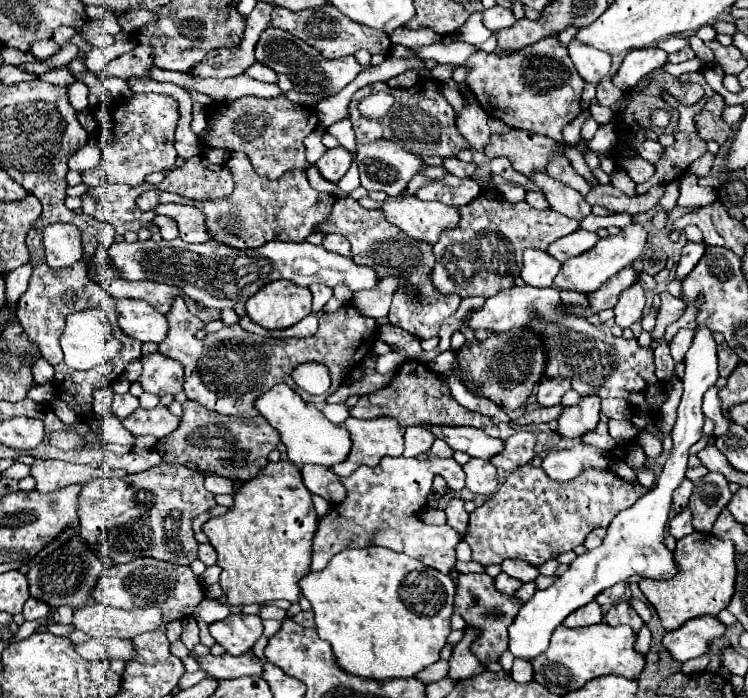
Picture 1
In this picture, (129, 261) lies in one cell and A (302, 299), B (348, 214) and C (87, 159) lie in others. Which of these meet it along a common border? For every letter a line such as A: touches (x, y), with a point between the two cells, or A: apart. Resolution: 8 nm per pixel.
A: touches (274, 281)
B: touches (366, 266)
C: apart

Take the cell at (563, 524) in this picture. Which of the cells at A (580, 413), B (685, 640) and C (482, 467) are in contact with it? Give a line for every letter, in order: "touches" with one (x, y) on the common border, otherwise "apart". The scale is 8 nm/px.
A: apart
B: apart
C: touches (492, 493)

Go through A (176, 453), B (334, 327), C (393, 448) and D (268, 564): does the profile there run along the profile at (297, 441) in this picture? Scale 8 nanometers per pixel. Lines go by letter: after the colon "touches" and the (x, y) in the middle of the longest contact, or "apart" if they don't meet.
A: touches (272, 427)
B: touches (289, 387)
C: touches (349, 450)
D: touches (292, 462)

